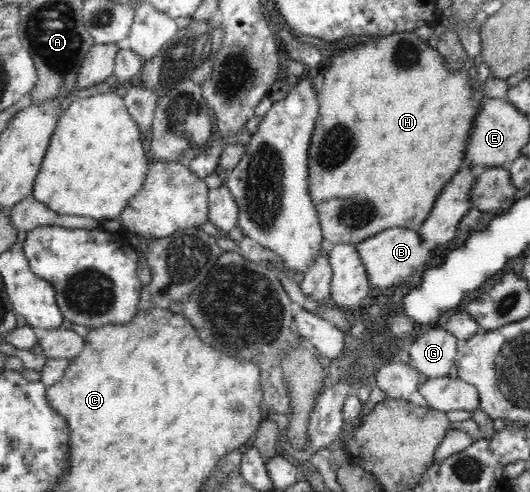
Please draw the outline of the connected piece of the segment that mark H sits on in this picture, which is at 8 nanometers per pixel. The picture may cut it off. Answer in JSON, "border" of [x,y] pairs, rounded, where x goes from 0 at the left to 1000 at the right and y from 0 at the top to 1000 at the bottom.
{"border":[[[783,63],[709,73],[668,96],[651,96],[626,116],[625,132],[611,150],[611,169],[598,189],[600,240],[583,303],[583,370],[587,370],[591,415],[598,419],[598,431],[602,431],[608,480],[630,496],[675,496],[694,482],[711,478],[719,467],[742,459],[791,467],[802,453],[802,445],[813,437],[840,376],[879,335],[877,307],[894,266],[900,234],[908,226],[908,205],[913,201],[913,197],[896,201],[900,175],[894,169],[891,140],[881,144],[872,138],[866,144],[858,140],[851,144],[836,108],[808,89],[802,65]]]}

